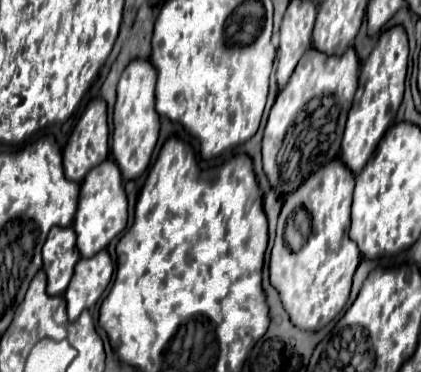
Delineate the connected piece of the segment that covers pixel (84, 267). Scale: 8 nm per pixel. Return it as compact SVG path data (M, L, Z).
M99 251L91 259L79 259L73 279L65 291L69 321L77 321L83 309L93 307L113 277L113 261L107 251Z

